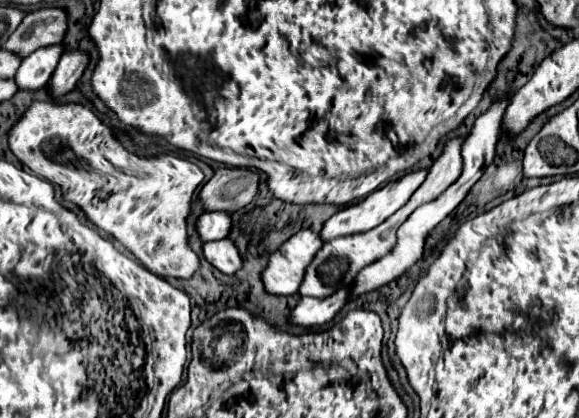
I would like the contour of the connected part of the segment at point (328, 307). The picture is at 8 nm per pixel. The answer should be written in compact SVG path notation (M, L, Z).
M348 287L338 289L334 295L326 299L316 297L300 297L300 301L294 305L292 313L288 315L288 321L298 327L322 327L330 323L336 313L348 303Z

